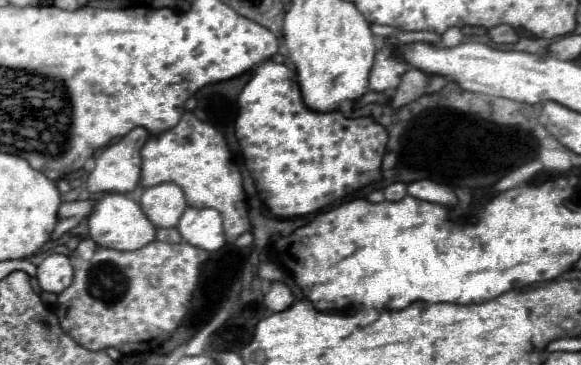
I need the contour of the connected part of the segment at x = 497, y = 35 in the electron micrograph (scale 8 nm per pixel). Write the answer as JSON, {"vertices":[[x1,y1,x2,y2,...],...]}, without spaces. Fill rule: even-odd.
{"vertices":[[497,25,497,27,489,29,489,37,491,37,495,43,515,43,515,41,517,41,515,29,513,29,511,25]]}

